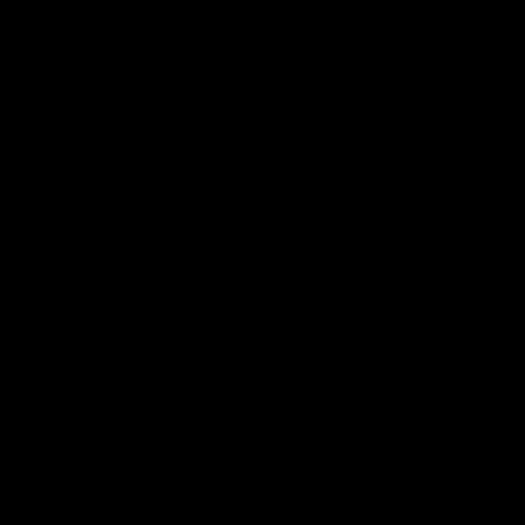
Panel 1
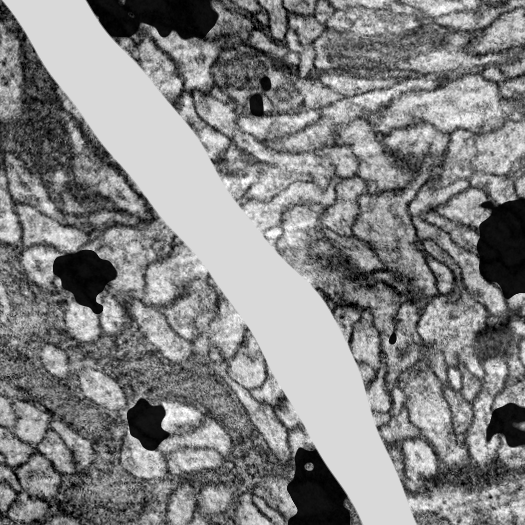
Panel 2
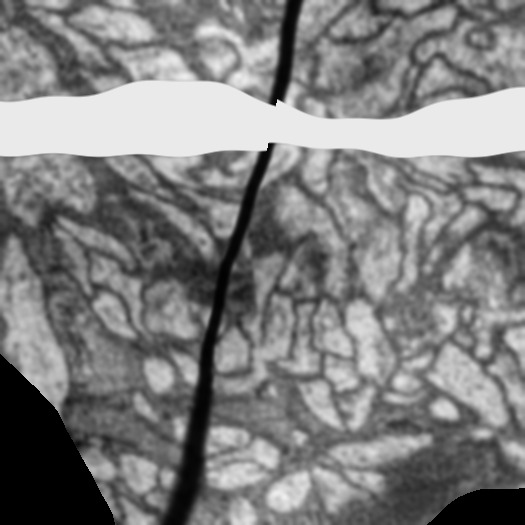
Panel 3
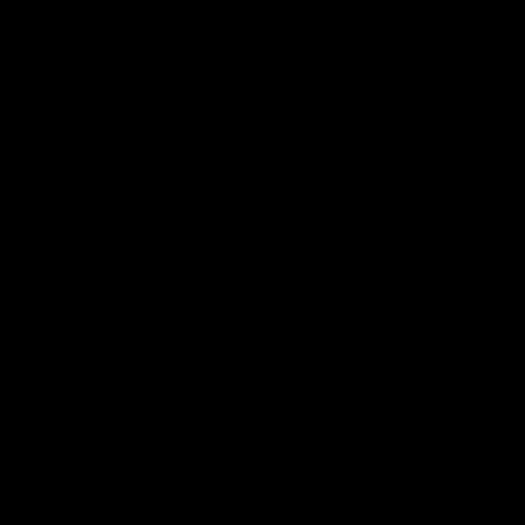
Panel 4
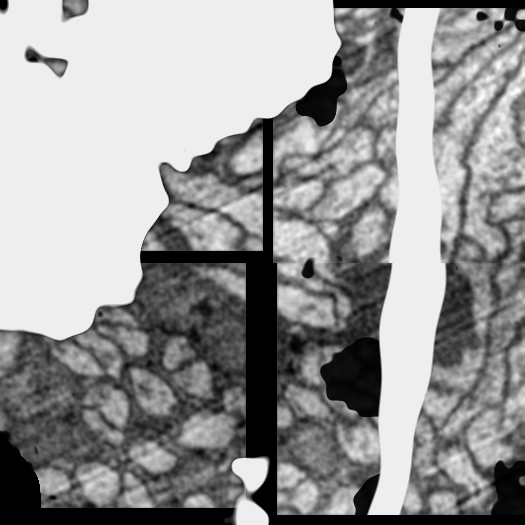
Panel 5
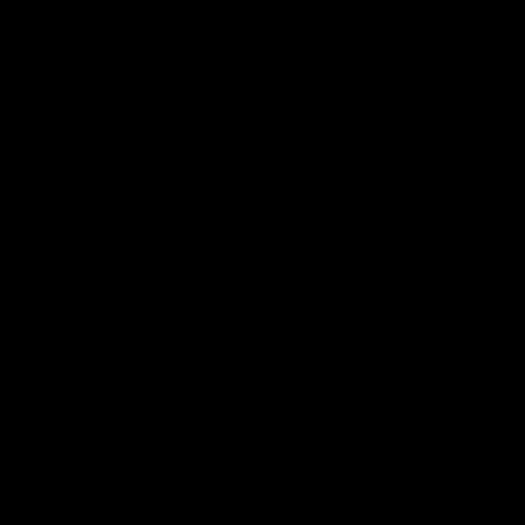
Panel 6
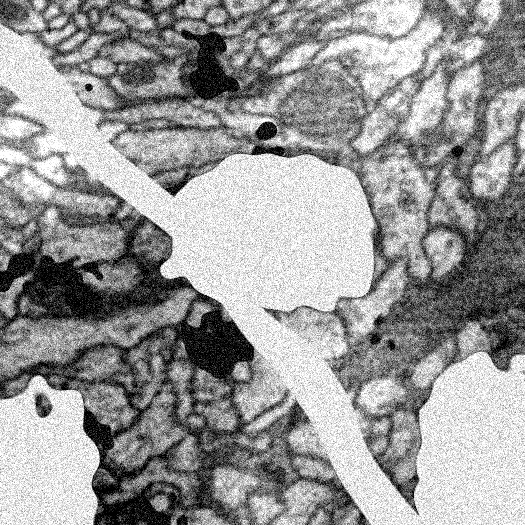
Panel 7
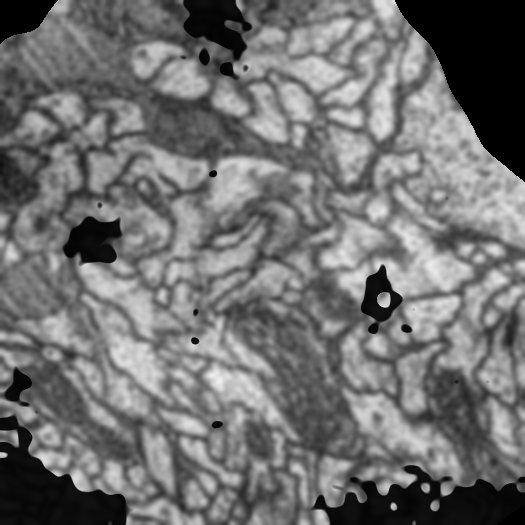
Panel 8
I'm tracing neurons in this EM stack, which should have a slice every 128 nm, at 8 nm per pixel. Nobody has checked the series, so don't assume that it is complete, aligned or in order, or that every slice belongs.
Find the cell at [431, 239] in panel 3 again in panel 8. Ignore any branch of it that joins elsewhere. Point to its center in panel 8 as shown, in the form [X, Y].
[432, 267]

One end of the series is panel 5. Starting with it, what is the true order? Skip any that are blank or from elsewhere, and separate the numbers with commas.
5, 3, 2, 7, 8

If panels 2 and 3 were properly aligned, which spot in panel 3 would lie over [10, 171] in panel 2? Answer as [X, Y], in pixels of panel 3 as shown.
[54, 211]

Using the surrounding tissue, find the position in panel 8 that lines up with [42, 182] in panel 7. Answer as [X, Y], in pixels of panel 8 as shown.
[233, 453]

